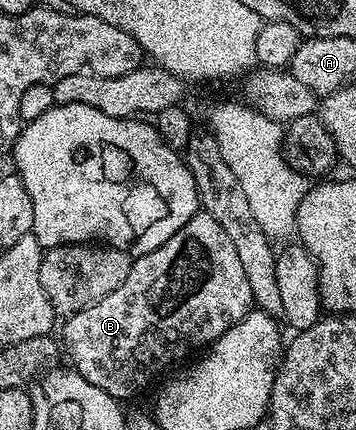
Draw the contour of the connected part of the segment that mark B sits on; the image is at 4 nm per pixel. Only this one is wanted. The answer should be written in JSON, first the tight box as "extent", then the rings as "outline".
{"extent":[61,210,252,402],"outline":[[[200,210],[193,218],[189,218],[189,222],[185,222],[185,226],[181,226],[181,230],[177,230],[177,234],[173,234],[173,238],[169,238],[169,242],[157,246],[157,250],[153,250],[149,254],[134,257],[129,274],[125,274],[125,282],[121,282],[121,286],[117,286],[117,290],[113,290],[113,294],[105,294],[105,298],[101,298],[101,302],[93,302],[93,306],[85,306],[85,310],[77,310],[71,316],[66,317],[62,321],[61,348],[65,356],[67,352],[68,358],[71,359],[70,367],[79,372],[81,378],[85,378],[85,382],[93,382],[93,386],[97,386],[97,390],[105,390],[105,394],[109,394],[113,399],[126,402],[130,396],[137,395],[158,372],[165,371],[170,364],[177,363],[182,356],[189,355],[194,348],[206,349],[208,344],[221,338],[221,334],[225,334],[225,330],[233,327],[238,320],[244,320],[252,308],[248,279],[245,278],[244,267],[241,266],[241,261],[237,256],[236,247],[233,246],[233,242],[230,241],[229,235],[225,234],[220,223],[215,221],[209,213]]]}

